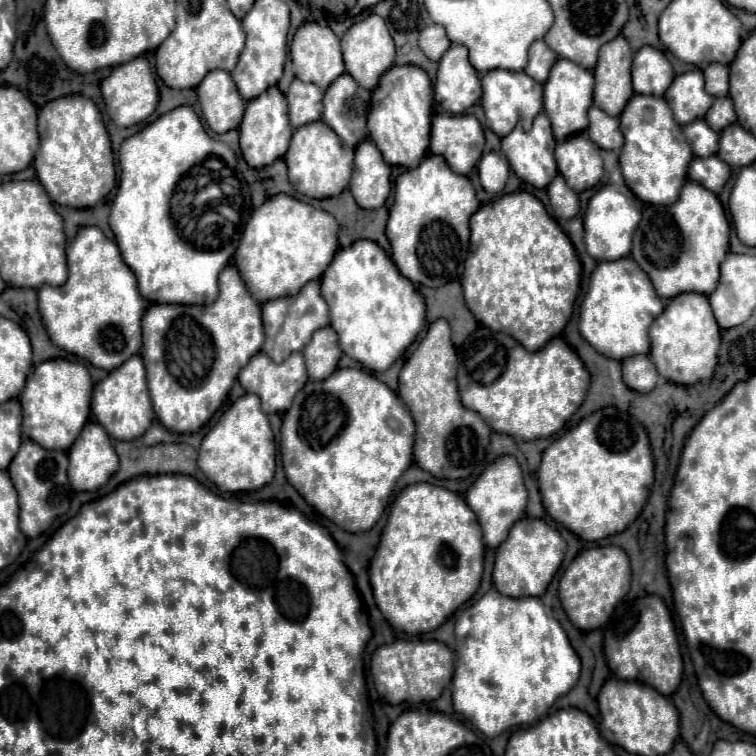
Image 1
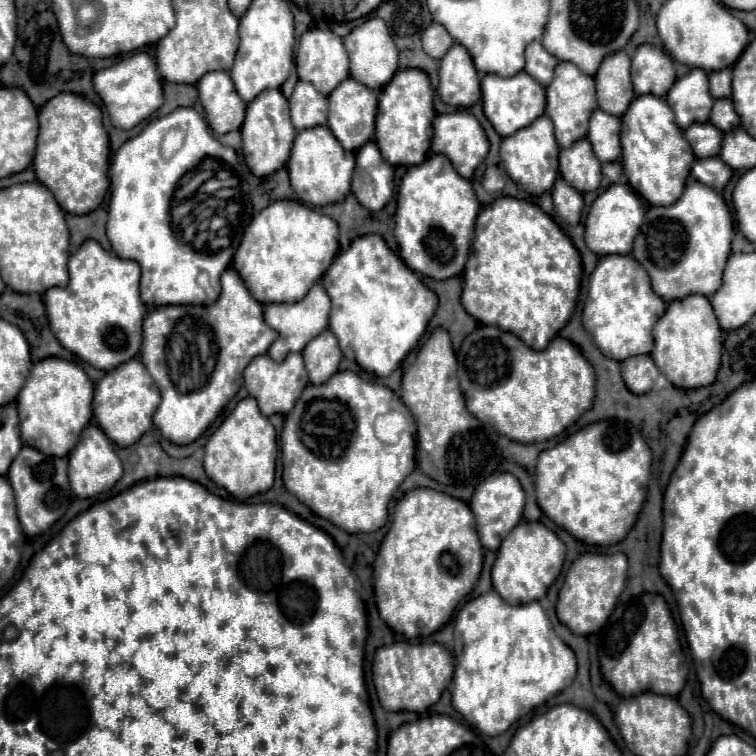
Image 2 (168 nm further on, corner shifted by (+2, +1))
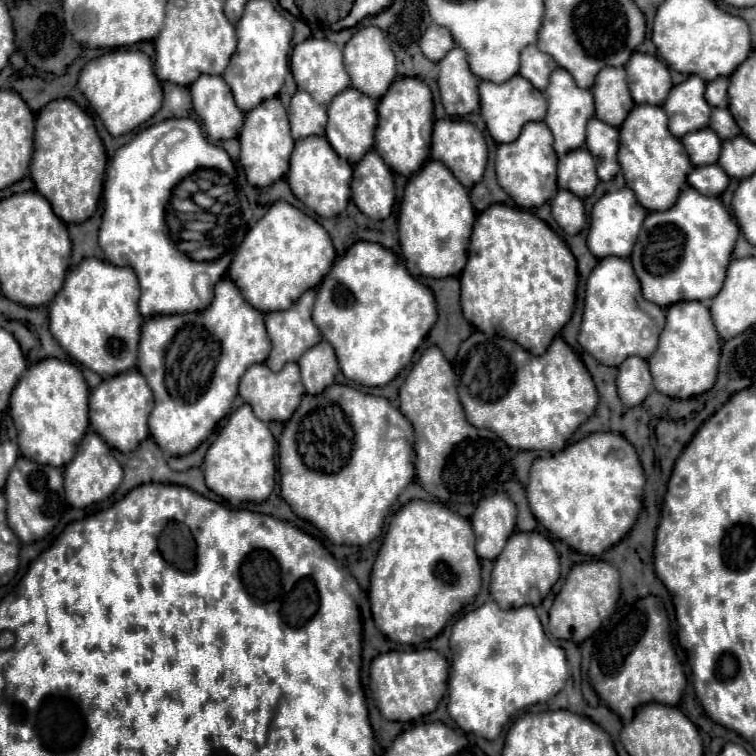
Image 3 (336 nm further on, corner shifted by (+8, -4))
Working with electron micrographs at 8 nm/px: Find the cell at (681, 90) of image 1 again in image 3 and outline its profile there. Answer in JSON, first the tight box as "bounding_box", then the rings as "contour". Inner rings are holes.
{"bounding_box":[663,75,711,137],"contour":[[[691,75],[681,85],[675,85],[663,103],[665,113],[669,115],[669,129],[673,135],[683,137],[689,131],[699,131],[707,127],[711,107],[705,103],[705,81],[697,75]]]}

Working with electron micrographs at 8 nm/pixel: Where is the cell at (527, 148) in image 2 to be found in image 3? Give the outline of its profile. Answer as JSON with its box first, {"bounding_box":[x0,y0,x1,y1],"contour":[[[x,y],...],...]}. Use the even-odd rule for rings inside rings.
{"bounding_box":[495,121,557,209],"contour":[[[543,121],[527,123],[517,141],[497,147],[495,171],[499,185],[523,209],[535,209],[557,195],[557,153],[551,147],[553,135]]]}

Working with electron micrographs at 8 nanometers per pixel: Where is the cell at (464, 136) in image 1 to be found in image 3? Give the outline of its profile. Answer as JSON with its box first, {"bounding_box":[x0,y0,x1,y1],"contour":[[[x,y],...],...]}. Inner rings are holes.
{"bounding_box":[431,119,487,189],"contour":[[[439,119],[435,121],[433,129],[433,145],[431,145],[431,159],[445,163],[453,175],[471,189],[475,183],[481,181],[485,167],[487,167],[487,145],[483,133],[469,121],[455,121],[455,119]]]}

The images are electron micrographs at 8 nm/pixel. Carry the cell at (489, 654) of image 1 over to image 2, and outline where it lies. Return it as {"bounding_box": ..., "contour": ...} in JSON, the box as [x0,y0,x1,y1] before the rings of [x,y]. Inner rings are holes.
{"bounding_box":[448,590,577,736],"contour":[[[495,590],[469,600],[459,610],[454,627],[455,670],[448,690],[451,693],[451,704],[467,720],[469,726],[477,728],[485,736],[503,734],[521,716],[529,714],[533,708],[541,706],[547,698],[555,696],[573,682],[577,672],[575,654],[565,642],[551,646],[551,632],[551,622],[539,602],[511,606],[503,602],[503,598],[499,598]]]}

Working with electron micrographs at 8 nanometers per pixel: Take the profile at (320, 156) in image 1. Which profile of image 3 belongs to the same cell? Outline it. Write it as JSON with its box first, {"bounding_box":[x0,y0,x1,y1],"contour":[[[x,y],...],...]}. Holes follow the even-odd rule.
{"bounding_box":[287,135,351,217],"contour":[[[313,135],[309,139],[301,139],[295,143],[291,155],[291,167],[287,173],[287,183],[291,185],[293,195],[319,217],[335,217],[345,211],[351,199],[351,165],[343,161],[325,137]]]}

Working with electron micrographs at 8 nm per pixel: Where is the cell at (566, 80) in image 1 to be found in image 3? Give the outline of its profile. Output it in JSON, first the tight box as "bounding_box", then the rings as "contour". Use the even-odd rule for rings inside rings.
{"bounding_box":[543,67,595,155],"contour":[[[557,67],[553,71],[553,75],[549,77],[549,85],[543,91],[549,109],[547,109],[547,117],[545,123],[553,133],[553,149],[557,151],[557,155],[567,155],[569,151],[583,147],[585,145],[585,123],[595,115],[595,107],[593,107],[593,95],[589,89],[581,89],[573,83],[573,77],[569,75],[569,71]]]}

